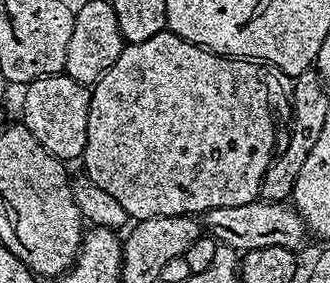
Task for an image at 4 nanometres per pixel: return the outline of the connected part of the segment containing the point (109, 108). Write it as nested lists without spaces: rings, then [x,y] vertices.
[[[170,30],[153,34],[153,38],[146,42],[127,44],[117,62],[113,62],[113,66],[109,66],[107,73],[91,88],[89,134],[85,138],[85,150],[81,157],[82,171],[93,182],[97,182],[101,190],[106,190],[135,222],[158,216],[202,214],[217,206],[245,206],[259,199],[263,175],[277,152],[275,120],[271,117],[271,96],[267,93],[267,84],[263,81],[259,68],[260,65],[253,60],[221,56],[207,48],[198,48]]]

